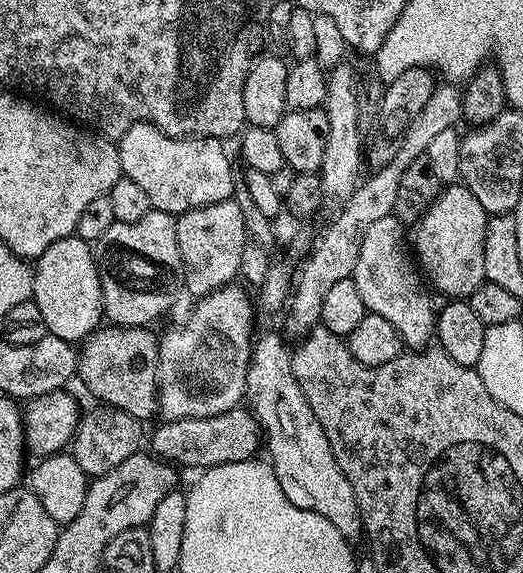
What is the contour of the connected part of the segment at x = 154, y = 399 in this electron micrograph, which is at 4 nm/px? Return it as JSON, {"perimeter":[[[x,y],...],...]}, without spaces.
{"perimeter":[[[103,325],[81,343],[76,371],[94,400],[143,420],[158,414],[158,338],[150,332],[141,326]]]}

